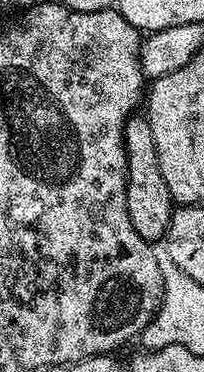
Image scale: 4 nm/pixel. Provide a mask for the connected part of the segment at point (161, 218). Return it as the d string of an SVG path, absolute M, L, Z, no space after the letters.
M135 114L127 121L127 125L123 127L123 148L127 152L129 222L133 222L133 230L137 230L141 238L149 242L162 241L171 221L173 201L169 186L165 186L165 178L161 175L161 166L157 162L157 146L153 142L153 130L146 115Z

